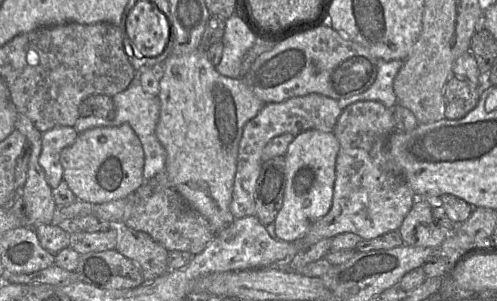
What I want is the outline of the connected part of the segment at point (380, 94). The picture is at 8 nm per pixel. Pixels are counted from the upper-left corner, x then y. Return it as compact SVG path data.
M379 60L377 77L371 87L361 94L337 100L339 107L343 110L359 101L376 101L392 109L399 104L393 89L393 82L403 63L402 60Z

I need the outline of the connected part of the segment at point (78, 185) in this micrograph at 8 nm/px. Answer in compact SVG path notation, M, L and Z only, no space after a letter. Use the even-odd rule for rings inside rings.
M128 124L97 127L79 133L74 143L60 152L63 181L77 199L90 203L105 203L125 198L143 183L144 151Z

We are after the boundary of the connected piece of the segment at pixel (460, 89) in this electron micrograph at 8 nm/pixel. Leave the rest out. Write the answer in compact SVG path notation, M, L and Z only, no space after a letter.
M452 77L444 90L445 110L447 119L461 119L473 110L479 101L481 92L473 85Z

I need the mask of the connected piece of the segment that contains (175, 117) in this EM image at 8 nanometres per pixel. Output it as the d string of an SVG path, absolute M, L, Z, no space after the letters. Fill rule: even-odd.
M206 48L181 54L170 54L162 64L152 67L159 75L160 116L155 133L166 150L165 170L171 185L188 204L203 215L213 231L219 233L235 218L230 211L237 157L245 124L254 118L265 103L259 99L243 78L230 78L220 74L208 58Z

